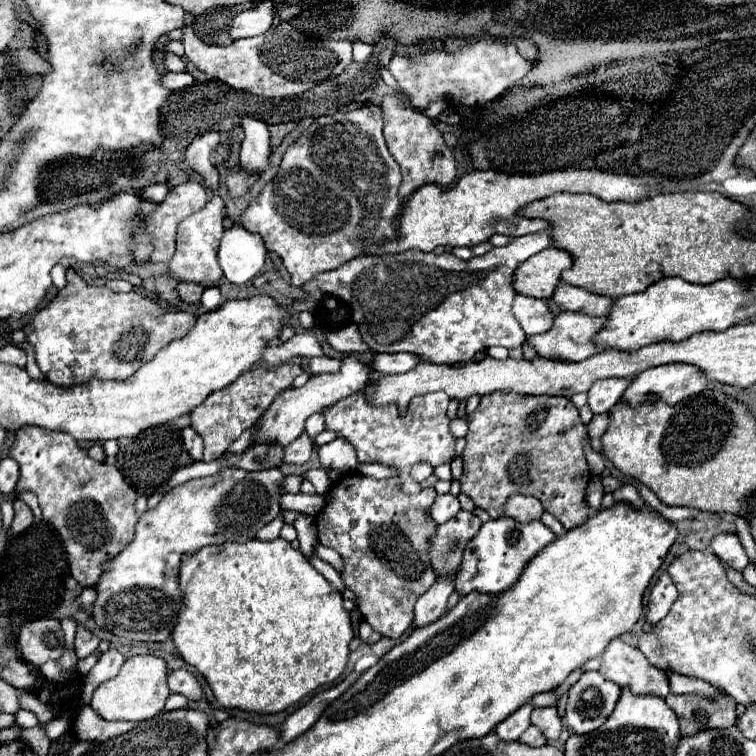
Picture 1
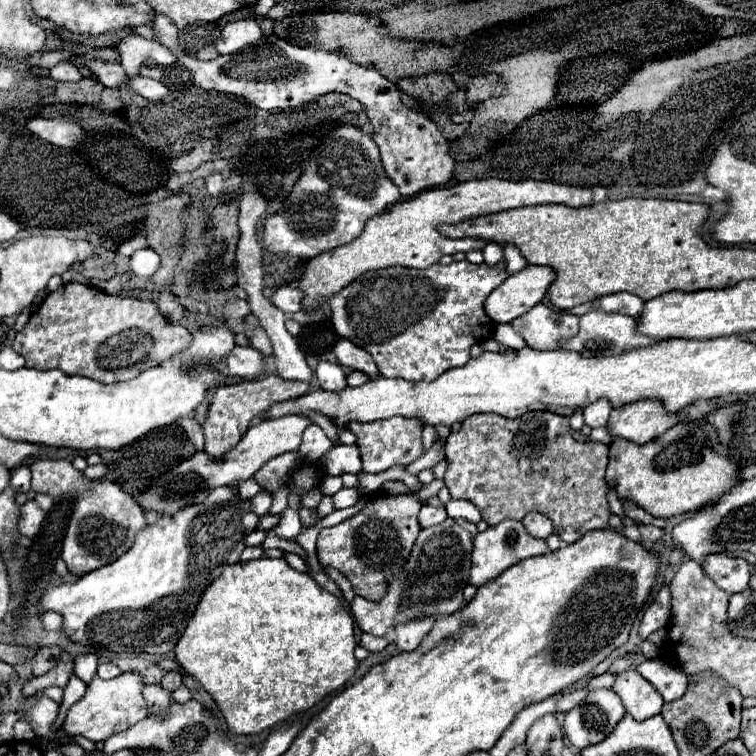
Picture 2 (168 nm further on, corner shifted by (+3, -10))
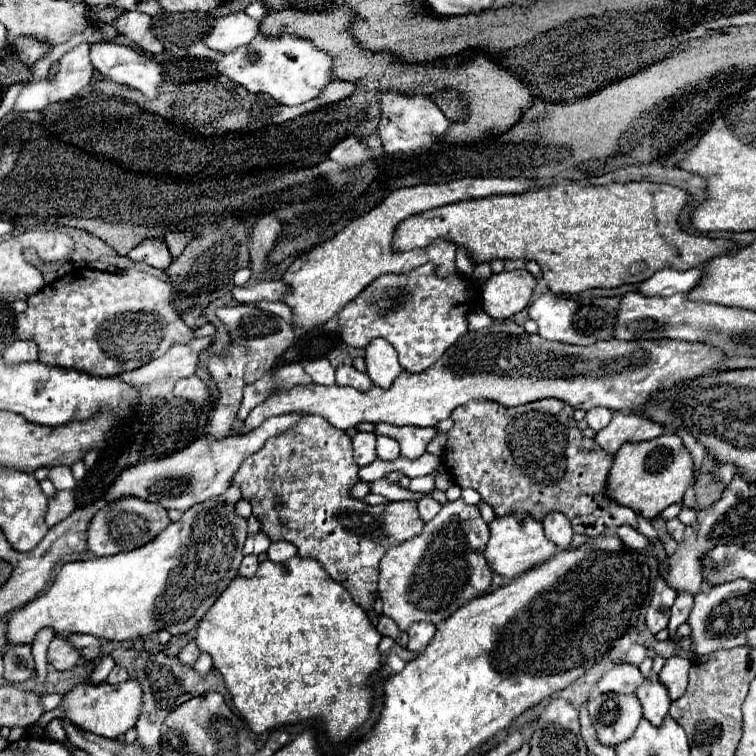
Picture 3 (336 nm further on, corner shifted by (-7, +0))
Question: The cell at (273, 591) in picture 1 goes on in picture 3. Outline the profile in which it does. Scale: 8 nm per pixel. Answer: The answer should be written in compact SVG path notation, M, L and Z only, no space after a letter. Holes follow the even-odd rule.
M291 557L285 563L273 563L269 559L261 561L257 567L255 577L241 577L237 575L235 581L231 581L231 585L221 593L221 597L215 601L215 605L211 607L211 611L207 611L203 615L203 621L199 621L197 627L197 635L195 635L195 643L199 647L201 653L211 655L213 659L213 667L223 675L225 687L229 689L233 703L237 707L237 711L245 717L245 721L249 723L253 733L265 733L267 729L273 729L277 725L287 725L287 723L297 723L303 719L311 719L311 717L325 717L325 727L327 727L327 735L333 743L345 741L353 729L357 729L369 715L369 703L371 703L371 691L367 689L367 681L371 677L371 673L375 673L381 665L381 653L377 651L377 645L381 641L381 635L377 633L377 629L371 625L367 613L351 599L351 595L347 593L347 589L343 589L339 583L335 583L327 571L315 561L315 559L303 559L303 557Z

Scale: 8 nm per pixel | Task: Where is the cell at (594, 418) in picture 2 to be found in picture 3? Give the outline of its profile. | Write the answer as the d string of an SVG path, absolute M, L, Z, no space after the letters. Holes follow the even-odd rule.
M595 407L595 409L589 409L589 411L587 411L587 417L585 417L585 419L587 419L587 423L589 423L591 429L601 431L601 429L611 421L611 415L613 415L611 409Z

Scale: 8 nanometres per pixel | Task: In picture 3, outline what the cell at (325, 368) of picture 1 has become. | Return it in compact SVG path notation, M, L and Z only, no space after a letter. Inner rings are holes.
M339 365L335 369L335 383L347 385L347 387L353 387L353 389L359 389L359 391L367 391L373 385L373 381L367 377L367 373L359 373L351 365Z

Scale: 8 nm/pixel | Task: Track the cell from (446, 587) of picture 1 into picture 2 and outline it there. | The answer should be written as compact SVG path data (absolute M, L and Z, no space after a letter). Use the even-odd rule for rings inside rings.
M427 617L427 619L417 619L417 621L411 621L411 623L405 623L405 625L397 625L395 627L397 649L401 653L409 653L409 651L417 649L421 639L431 631L433 621L435 621L433 617Z

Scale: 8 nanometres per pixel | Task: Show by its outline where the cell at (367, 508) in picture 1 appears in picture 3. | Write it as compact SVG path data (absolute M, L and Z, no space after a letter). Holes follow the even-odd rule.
M307 415L291 433L283 433L283 437L271 437L267 445L255 457L249 457L235 473L231 485L239 485L243 491L243 499L251 499L255 509L253 515L261 519L261 531L269 535L271 541L291 541L299 549L299 557L311 557L321 563L321 567L331 575L333 581L341 583L353 601L357 601L365 611L374 604L379 581L379 561L391 549L409 541L423 529L423 521L417 511L417 501L393 501L381 505L381 511L369 511L361 501L351 499L347 491L357 481L357 463L353 461L351 439L331 427L327 419L319 415ZM331 491L331 493L327 493ZM379 529L385 531L385 537L379 537ZM389 545L389 547L385 547Z

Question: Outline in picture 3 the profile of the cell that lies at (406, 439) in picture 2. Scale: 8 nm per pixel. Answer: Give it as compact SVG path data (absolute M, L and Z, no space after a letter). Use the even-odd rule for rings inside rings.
M379 435L377 441L377 455L383 461L395 461L399 457L399 443L393 437L387 435Z

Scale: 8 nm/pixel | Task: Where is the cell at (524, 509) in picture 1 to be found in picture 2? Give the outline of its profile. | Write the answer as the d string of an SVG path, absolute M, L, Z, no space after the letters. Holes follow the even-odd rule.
M529 513L523 519L527 531L537 537L537 539L547 539L549 535L553 535L553 523L549 517L541 515L541 513Z

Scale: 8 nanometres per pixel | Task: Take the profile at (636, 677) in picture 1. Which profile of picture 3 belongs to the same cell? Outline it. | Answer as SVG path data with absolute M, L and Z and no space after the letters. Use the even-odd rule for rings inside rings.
M647 679L643 685L637 687L635 695L639 697L643 705L643 717L649 719L653 725L661 725L663 717L669 711L669 703L671 703L665 685L661 681Z

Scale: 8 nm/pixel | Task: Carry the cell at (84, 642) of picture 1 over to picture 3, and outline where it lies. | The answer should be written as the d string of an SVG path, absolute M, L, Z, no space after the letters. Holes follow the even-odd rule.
M101 655L101 657L99 657L99 661L97 661L97 663L95 663L95 667L93 667L91 683L103 683L103 681L107 679L109 671L113 669L113 665L115 665L115 661L113 661L113 657L111 657L111 655Z

